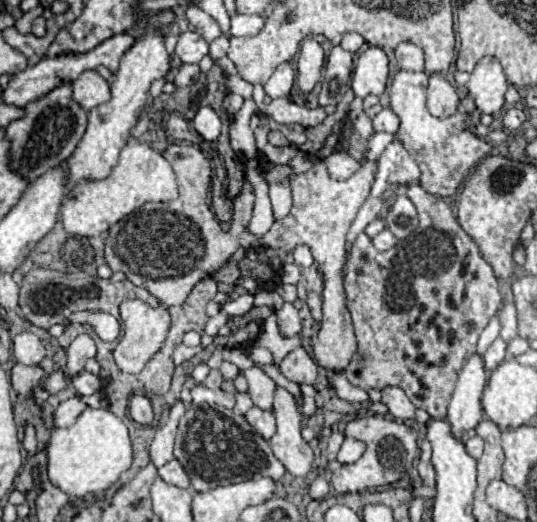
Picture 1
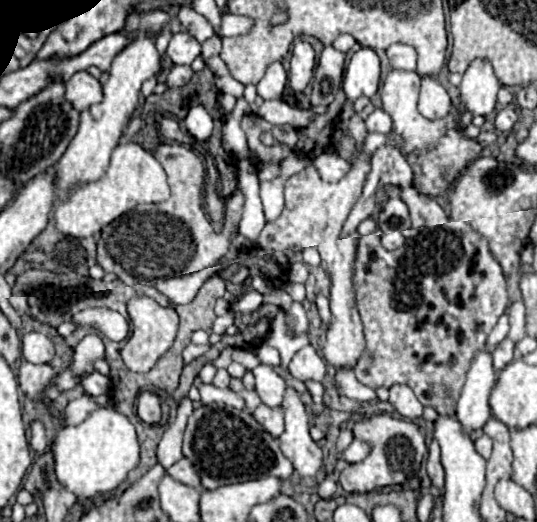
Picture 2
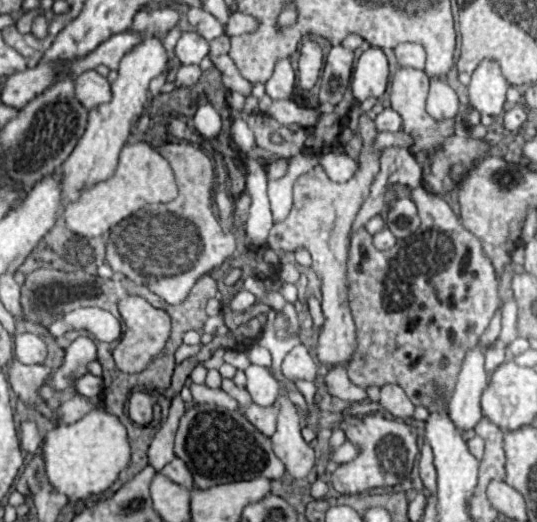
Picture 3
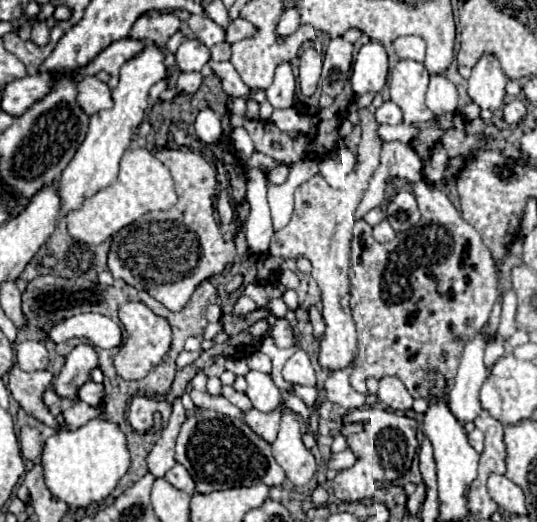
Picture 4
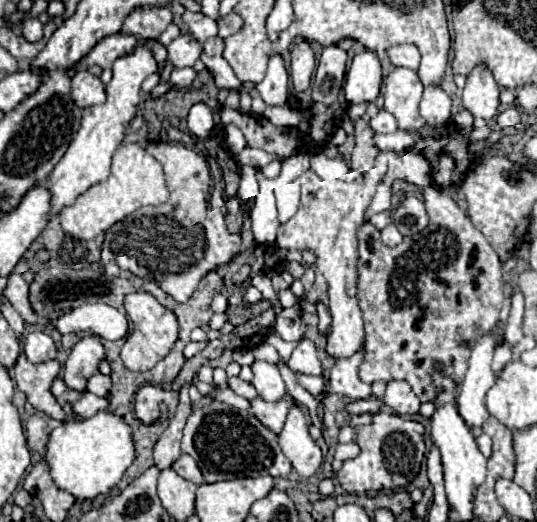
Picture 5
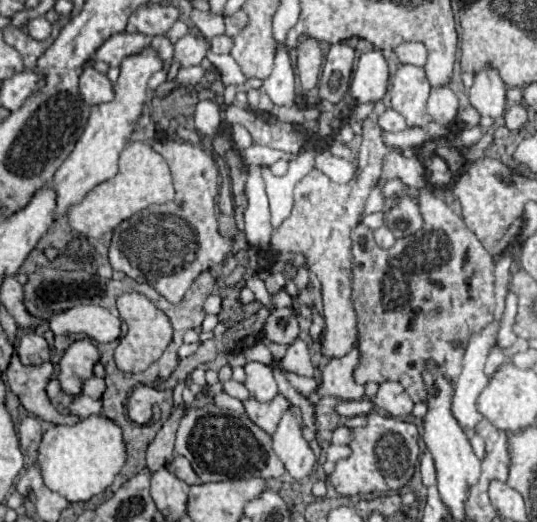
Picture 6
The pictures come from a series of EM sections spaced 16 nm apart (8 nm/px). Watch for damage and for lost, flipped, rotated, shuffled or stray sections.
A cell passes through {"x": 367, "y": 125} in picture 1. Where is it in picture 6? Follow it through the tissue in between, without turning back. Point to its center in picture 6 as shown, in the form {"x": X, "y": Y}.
{"x": 325, "y": 212}

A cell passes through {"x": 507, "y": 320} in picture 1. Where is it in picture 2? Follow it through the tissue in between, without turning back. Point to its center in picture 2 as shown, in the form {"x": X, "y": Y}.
{"x": 517, "y": 311}

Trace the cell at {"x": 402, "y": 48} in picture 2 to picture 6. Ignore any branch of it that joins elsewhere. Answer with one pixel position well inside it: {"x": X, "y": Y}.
{"x": 415, "y": 54}

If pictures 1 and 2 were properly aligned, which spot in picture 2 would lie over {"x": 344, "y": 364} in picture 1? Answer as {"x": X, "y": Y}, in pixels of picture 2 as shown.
{"x": 352, "y": 363}

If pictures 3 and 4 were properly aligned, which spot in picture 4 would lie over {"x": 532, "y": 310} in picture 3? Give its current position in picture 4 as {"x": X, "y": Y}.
{"x": 531, "y": 303}

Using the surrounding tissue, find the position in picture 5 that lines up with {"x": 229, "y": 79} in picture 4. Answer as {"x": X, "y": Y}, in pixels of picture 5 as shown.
{"x": 221, "y": 74}

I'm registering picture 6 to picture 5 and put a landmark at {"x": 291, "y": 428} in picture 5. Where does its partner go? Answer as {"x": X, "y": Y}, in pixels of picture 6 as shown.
{"x": 284, "y": 430}

